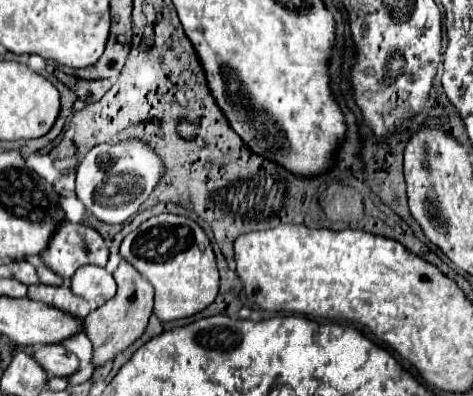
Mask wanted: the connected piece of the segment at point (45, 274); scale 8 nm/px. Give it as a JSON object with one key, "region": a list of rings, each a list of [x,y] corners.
{"region":[[[38,267],[38,277],[44,285],[62,285],[62,277],[52,273],[48,267]]]}

